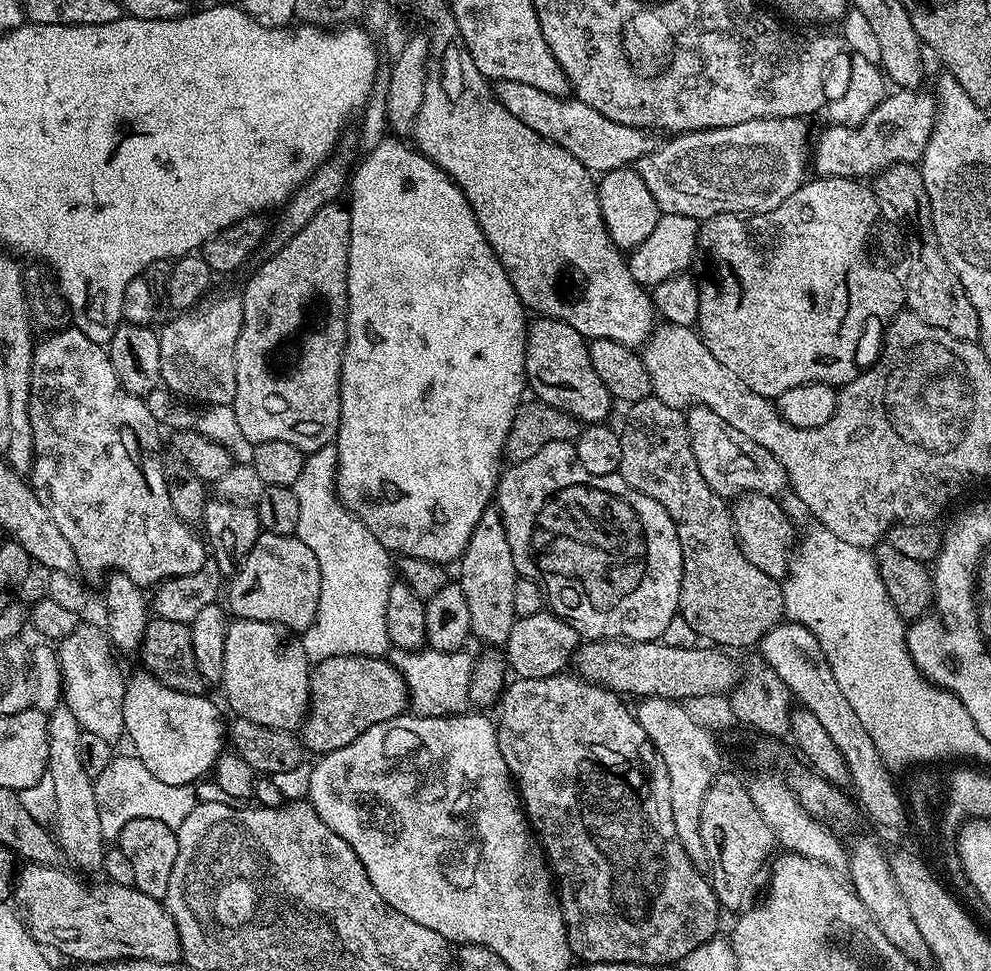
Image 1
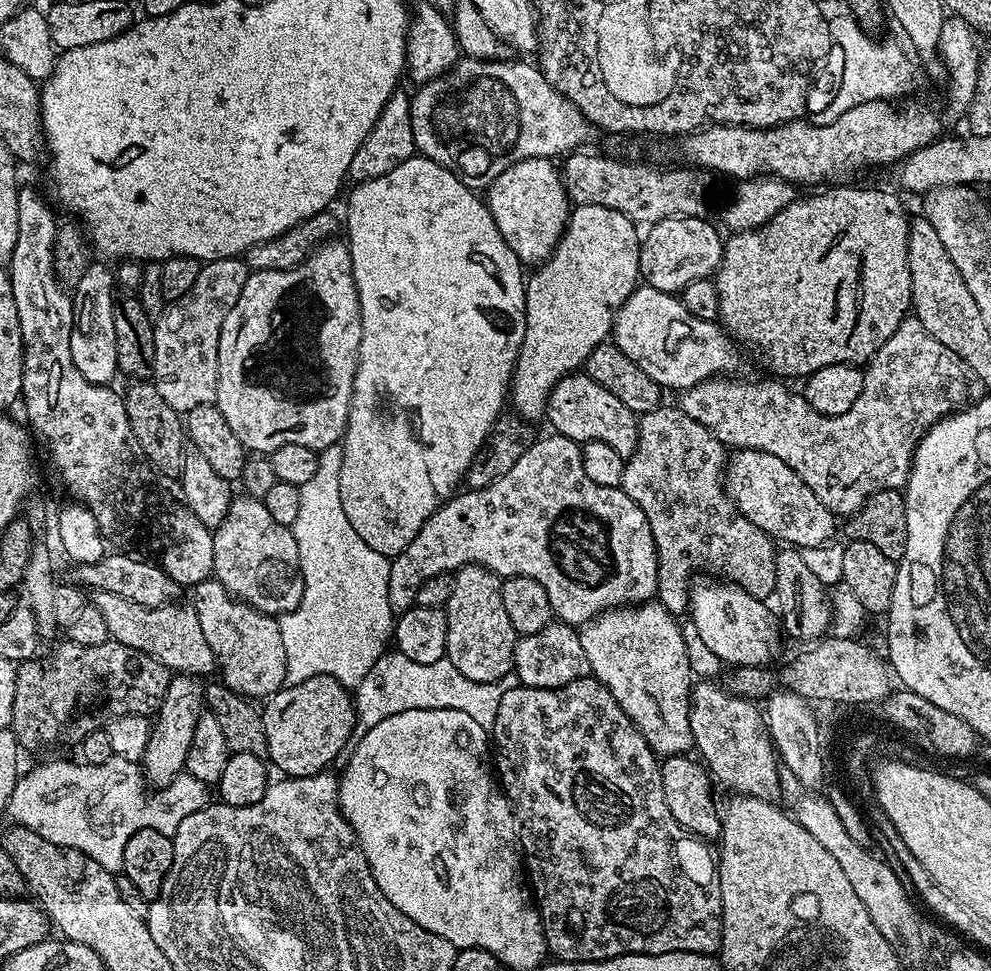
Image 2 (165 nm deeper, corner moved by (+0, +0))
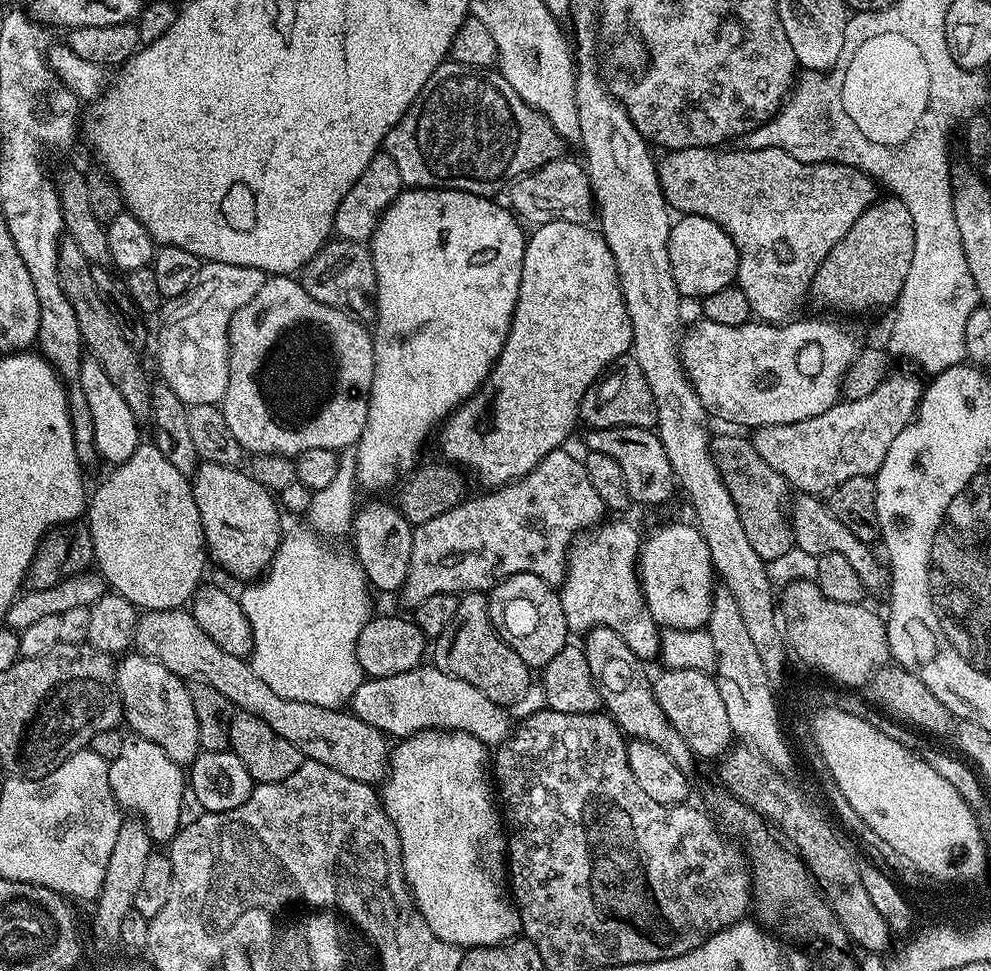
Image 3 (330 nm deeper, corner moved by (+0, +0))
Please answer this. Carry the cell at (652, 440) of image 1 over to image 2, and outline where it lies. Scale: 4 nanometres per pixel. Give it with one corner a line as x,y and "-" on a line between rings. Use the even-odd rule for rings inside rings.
661,406
643,413
638,419
638,446
634,454
624,461
624,473
620,487
636,503
638,510
646,514
650,522
650,534
654,534
654,546
658,554
658,603
673,614
687,613
690,608
690,583
688,579
699,568
717,572
717,577
736,584
757,600
767,601
776,591
777,545
750,518
743,516
736,503
728,497
724,487
726,449
702,422
694,422
679,406

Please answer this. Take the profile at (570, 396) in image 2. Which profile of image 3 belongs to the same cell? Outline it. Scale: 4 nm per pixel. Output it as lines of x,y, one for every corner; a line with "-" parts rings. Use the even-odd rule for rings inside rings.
614,426
613,428
589,427
584,436
585,449
588,452
607,454
618,462
622,478
626,478
626,490
629,501
635,504
664,504
674,492
674,477
670,458
662,446
659,435
651,428
638,426

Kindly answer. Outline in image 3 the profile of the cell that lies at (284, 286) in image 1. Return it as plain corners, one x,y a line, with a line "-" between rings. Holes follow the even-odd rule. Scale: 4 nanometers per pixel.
269,275
262,286
258,286
258,294
242,306
234,314
228,331
228,385
222,401
222,411
226,418
226,426
230,426
230,434
238,438
238,442
249,453
277,452
279,456
295,458
302,450
330,450
339,453
341,448
355,446
360,440
362,430
366,426
368,399
374,382
374,346
372,332
364,329
357,317
347,313
343,308
326,306
326,302
318,302
318,298
310,298
300,284
299,279
292,276

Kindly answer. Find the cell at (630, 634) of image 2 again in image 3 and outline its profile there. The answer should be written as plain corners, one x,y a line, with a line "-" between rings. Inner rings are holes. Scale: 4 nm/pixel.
624,518
605,519
594,528
580,533
572,541
572,547
568,550
564,583
559,585
560,601
562,602
562,614
566,614
569,633
586,634
592,628
609,628
618,633
622,642
634,650
634,654
645,662
661,655
662,629
650,614
650,610
644,601
644,591
640,588
638,575
638,561
640,558
640,545
642,532

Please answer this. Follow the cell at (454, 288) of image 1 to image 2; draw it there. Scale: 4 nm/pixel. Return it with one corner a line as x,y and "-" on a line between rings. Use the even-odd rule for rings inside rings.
417,154
402,162
402,166
394,166
390,174
382,174
382,178
359,181
353,188
356,189
352,193
348,192
346,196
349,206
346,243
350,250
354,282
360,299
362,346
358,354
358,370
354,378
348,425
342,441
344,457
342,474
338,474
338,486
342,493
342,510
346,510
346,518
350,518
350,526
354,526
358,538
362,538
362,542
366,542
370,550
378,550
378,554
391,558
406,550
406,546
414,542
414,534
422,530
424,523
447,500
457,495
461,487
459,484
462,484
468,475
470,462
486,443
488,433
505,411
506,401
510,396
512,372
516,368
522,338
526,334
526,268
502,238
502,230
498,230
487,203
481,197
479,200
476,197
479,195
473,189
467,188
453,172
446,170
446,166
438,166
438,162
430,158

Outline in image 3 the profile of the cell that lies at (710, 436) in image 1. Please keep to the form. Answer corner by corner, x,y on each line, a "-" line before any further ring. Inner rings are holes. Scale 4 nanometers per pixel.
800,494
791,501
790,519
792,534
797,549
801,548
809,558
821,556
824,552
837,552
850,561
858,576
862,578
865,593
887,593
890,588
890,569
887,563
876,561
876,556
871,552
870,544
860,541
834,516
829,505
819,495
-
797,499
797,500
796,500
-
796,500
796,501
795,501
-
822,500
822,501
820,501

